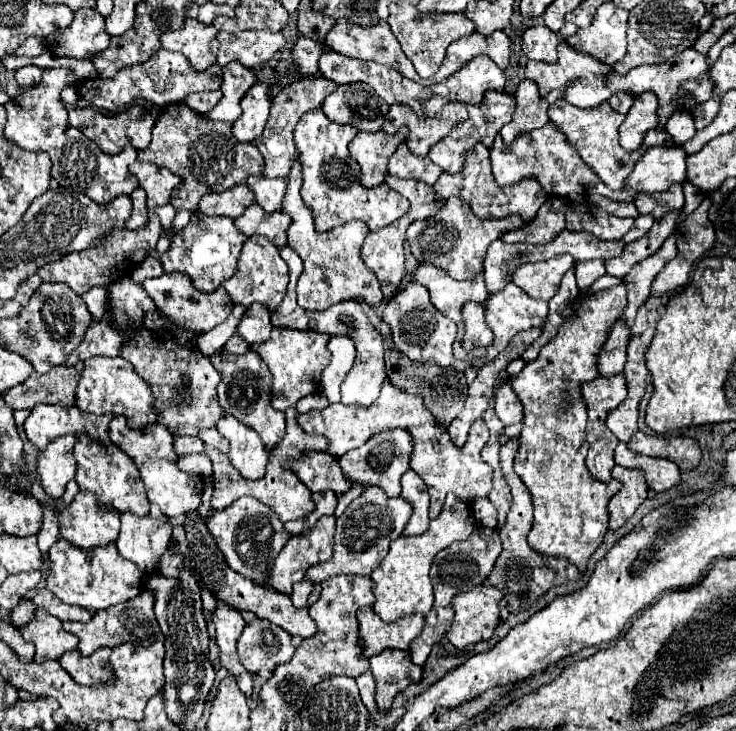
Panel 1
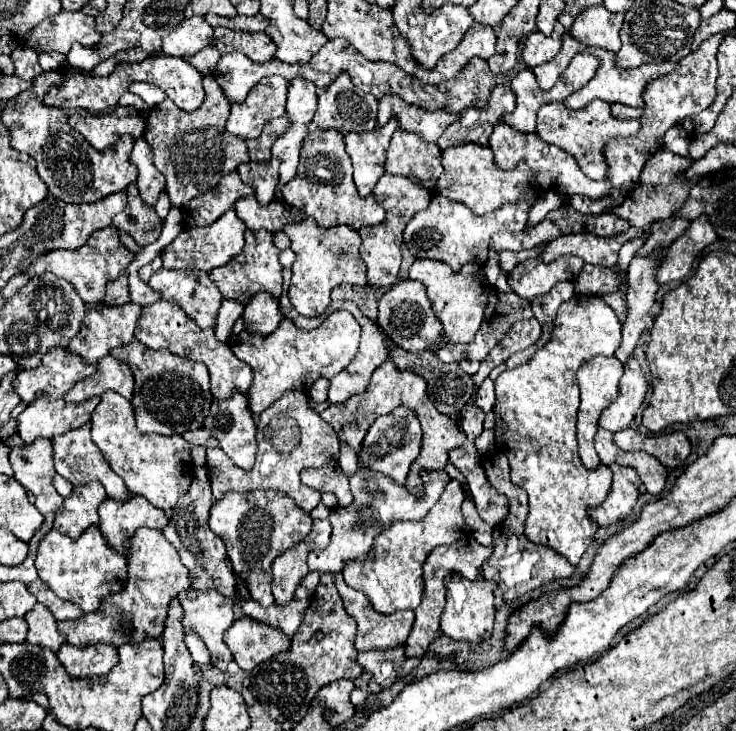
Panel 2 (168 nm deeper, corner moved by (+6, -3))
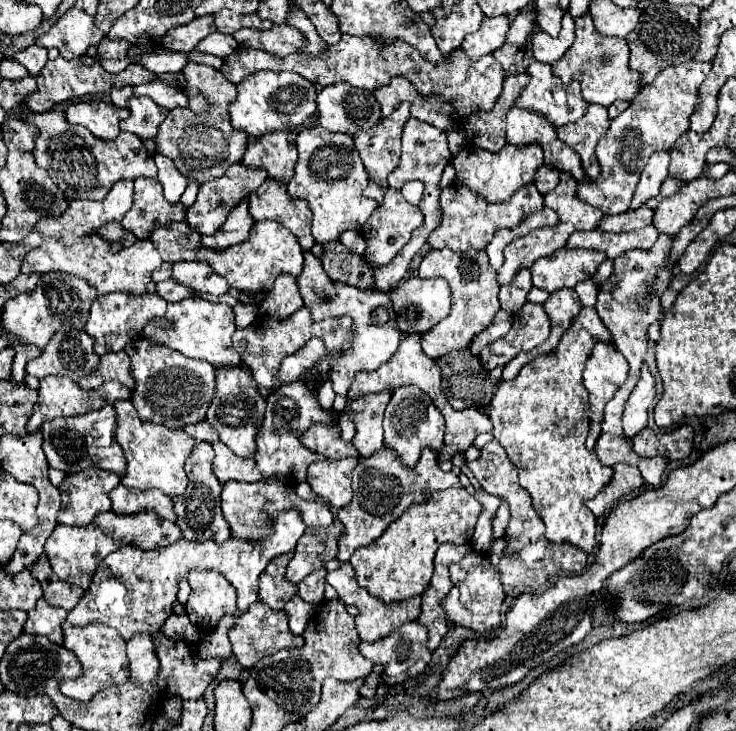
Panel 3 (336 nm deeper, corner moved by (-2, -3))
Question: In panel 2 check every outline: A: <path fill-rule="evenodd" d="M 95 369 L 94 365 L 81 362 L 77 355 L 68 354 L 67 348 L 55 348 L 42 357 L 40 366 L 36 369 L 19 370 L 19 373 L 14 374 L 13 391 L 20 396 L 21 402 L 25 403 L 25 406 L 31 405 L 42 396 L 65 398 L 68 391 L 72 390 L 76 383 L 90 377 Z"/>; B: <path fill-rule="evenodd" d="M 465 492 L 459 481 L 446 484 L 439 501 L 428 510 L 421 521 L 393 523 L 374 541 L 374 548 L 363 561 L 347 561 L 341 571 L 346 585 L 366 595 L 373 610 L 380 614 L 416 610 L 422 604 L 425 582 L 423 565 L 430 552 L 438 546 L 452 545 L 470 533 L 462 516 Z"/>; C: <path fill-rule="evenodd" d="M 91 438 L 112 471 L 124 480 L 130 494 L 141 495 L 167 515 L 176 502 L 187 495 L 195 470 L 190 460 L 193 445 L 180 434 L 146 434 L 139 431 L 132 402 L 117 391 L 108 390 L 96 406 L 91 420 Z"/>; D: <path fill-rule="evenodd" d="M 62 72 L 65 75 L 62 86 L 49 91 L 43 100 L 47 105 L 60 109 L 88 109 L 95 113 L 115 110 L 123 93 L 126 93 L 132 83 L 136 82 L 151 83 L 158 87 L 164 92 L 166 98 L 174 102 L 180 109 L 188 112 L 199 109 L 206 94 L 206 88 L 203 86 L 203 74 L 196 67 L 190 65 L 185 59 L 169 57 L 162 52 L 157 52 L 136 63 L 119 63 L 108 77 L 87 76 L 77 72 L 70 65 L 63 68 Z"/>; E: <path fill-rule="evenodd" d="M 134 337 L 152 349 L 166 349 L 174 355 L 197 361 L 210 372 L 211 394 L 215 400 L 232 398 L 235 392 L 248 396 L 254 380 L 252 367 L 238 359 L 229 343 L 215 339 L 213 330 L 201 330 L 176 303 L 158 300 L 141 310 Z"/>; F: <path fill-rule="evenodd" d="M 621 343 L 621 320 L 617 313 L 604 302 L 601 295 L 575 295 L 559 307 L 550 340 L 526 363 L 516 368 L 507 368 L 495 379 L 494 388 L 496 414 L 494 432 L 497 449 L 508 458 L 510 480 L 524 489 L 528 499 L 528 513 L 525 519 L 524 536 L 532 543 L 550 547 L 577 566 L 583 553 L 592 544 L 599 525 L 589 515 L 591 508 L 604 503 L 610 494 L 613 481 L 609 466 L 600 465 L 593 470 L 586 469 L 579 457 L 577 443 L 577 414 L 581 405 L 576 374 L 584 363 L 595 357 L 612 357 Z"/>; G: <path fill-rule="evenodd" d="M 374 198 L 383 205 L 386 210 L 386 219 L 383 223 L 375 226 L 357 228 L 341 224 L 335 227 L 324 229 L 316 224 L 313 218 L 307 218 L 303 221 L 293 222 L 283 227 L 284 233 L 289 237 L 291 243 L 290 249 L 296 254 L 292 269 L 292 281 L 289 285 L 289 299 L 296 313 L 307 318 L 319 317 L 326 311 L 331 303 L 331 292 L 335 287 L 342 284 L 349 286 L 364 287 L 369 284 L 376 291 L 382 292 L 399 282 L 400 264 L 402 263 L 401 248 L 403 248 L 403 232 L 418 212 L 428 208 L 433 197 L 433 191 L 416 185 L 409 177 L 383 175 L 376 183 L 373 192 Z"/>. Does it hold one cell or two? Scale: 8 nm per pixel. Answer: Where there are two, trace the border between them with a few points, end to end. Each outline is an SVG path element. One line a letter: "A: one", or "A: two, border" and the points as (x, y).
A: one
B: one
C: one
D: one
E: one
F: one
G: two, border (359, 230), (361, 243), (358, 250), (359, 256), (366, 267), (367, 283)

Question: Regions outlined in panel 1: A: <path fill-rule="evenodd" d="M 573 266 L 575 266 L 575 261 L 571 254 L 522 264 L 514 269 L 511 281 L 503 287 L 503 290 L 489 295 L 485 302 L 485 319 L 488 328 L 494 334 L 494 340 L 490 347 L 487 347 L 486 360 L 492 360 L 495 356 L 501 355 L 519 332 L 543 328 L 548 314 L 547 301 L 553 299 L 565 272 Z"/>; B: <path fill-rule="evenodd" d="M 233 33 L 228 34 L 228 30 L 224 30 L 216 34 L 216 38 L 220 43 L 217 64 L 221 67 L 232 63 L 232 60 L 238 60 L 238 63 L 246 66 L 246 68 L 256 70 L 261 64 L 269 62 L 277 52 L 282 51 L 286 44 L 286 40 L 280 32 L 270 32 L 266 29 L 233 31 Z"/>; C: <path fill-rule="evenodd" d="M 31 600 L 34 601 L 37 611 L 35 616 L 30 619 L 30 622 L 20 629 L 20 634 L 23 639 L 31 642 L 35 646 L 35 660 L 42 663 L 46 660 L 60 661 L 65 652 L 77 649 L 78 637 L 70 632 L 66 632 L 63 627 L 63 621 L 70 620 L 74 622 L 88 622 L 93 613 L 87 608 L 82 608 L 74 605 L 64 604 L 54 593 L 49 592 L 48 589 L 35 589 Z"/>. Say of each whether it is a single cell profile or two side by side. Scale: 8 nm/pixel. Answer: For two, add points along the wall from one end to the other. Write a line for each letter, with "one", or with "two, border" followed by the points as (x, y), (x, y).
A: two, border (510, 281), (513, 281), (530, 296), (546, 301)
B: one
C: two, border (37, 609), (44, 608), (62, 621)

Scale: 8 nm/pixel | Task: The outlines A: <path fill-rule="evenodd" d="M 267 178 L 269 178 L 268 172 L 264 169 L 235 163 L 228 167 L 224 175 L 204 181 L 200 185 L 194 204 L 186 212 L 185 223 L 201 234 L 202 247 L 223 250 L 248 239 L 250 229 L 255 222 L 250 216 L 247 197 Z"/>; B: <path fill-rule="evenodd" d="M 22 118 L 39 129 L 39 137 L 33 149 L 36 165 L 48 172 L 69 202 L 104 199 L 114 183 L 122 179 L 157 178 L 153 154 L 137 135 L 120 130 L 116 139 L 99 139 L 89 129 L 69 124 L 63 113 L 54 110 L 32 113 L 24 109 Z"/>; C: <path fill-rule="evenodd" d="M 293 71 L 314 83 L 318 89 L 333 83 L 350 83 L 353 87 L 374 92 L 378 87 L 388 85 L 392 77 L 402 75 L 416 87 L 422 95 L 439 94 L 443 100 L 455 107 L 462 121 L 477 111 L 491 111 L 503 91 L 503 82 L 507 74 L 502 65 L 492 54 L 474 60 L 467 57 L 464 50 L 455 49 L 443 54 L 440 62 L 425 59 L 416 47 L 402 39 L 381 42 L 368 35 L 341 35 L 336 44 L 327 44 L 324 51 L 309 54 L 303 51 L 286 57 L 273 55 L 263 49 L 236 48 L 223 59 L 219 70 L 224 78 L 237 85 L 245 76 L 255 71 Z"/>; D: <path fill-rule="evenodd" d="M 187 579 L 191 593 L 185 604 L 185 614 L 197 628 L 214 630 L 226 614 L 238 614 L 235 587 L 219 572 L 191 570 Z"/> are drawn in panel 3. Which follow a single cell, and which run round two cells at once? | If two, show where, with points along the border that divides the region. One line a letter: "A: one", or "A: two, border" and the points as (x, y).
A: two, border (246, 199), (244, 198), (230, 212), (218, 230), (201, 236)
B: one
C: one
D: one

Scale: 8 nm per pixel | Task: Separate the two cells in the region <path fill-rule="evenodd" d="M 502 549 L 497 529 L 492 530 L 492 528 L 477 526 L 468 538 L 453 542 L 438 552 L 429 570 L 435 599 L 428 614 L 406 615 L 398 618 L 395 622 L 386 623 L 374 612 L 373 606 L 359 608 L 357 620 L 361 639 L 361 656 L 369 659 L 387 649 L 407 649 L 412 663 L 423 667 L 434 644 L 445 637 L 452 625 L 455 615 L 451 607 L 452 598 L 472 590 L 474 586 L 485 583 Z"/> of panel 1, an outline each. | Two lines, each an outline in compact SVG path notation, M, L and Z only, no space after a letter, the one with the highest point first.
M477 526L468 538L453 542L453 544L438 552L437 556L434 557L429 575L433 585L435 599L430 612L424 615L425 622L422 633L410 643L408 653L413 664L420 667L424 666L434 644L437 644L441 638L445 637L446 632L448 632L452 625L455 615L451 607L452 598L458 594L472 590L474 586L485 583L502 549L501 538L497 529L492 530L492 528Z
M373 606L357 610L361 656L369 659L387 649L409 649L414 638L422 633L424 615L406 615L386 623L376 614Z

